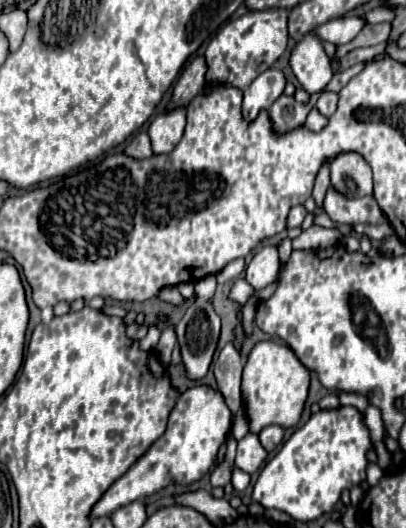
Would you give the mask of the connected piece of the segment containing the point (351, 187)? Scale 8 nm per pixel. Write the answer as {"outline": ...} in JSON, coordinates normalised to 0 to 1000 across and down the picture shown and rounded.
{"outline":[[[842,292],[813,311],[813,352],[852,375],[916,367],[916,322],[887,292]]]}

